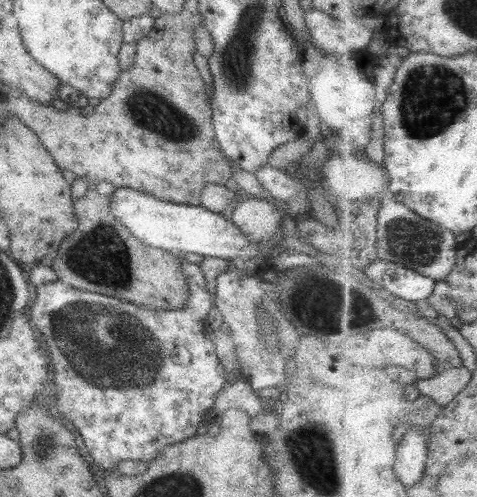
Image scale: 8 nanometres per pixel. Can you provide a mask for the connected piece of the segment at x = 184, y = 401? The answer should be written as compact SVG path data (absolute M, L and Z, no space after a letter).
M192 253L185 254L185 257L181 260L181 273L187 283L189 295L186 306L173 311L156 311L155 309L145 308L145 305L135 305L135 300L133 302L121 302L121 300L117 300L115 297L107 297L95 292L71 288L71 286L67 286L57 279L54 282L33 287L36 298L35 303L29 310L28 322L38 331L41 341L50 355L53 365L56 408L72 422L75 430L79 432L82 438L83 444L87 449L87 454L101 468L116 472L119 463L129 459L149 463L159 455L159 451L163 451L170 444L181 442L182 440L195 436L197 427L200 426L201 420L205 417L206 410L213 405L215 396L223 389L223 383L228 379L226 373L223 371L220 360L215 354L214 344L208 334L203 331L203 323L201 323L207 318L211 304L211 297L206 289L204 277L198 266L202 260L203 257L201 255Z

